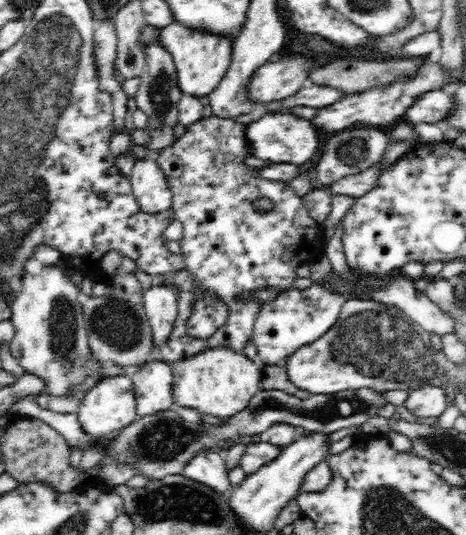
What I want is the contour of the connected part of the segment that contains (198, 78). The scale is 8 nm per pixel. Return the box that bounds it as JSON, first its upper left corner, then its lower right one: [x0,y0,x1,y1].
[140,21,233,99]

